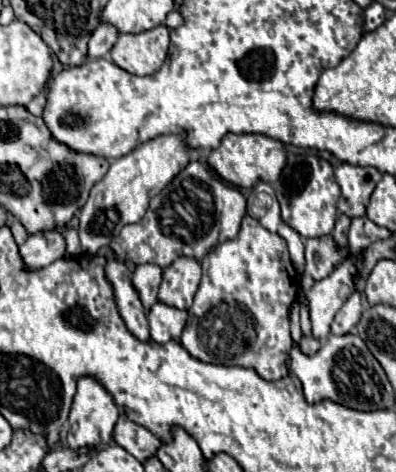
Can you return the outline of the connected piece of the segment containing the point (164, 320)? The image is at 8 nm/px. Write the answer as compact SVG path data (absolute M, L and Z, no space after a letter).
M156 303L148 313L152 341L156 343L168 343L170 339L178 341L186 325L186 317L188 317L188 311L180 311L176 307Z

